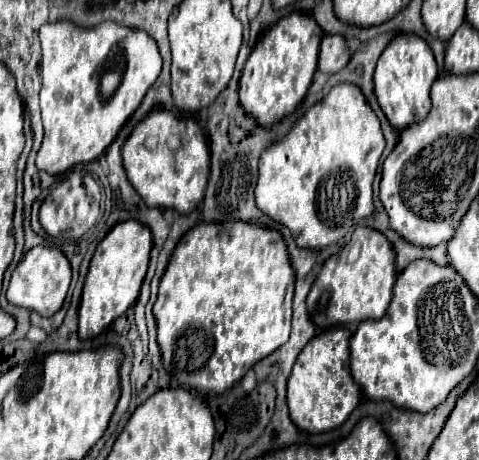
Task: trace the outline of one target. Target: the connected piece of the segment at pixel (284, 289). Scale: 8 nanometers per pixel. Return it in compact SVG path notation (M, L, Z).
M223 222L223 224L197 224L191 228L177 244L177 248L171 254L169 266L161 278L159 284L159 296L155 302L155 318L157 318L157 342L161 348L161 358L165 370L171 374L173 380L179 384L191 388L191 390L201 390L201 392L225 392L233 384L237 384L247 370L251 370L259 360L275 352L279 346L283 346L289 340L291 332L291 298L293 298L293 288L295 288L295 272L289 262L287 254L287 244L283 236L277 230L263 228L257 224L247 224L247 222Z

